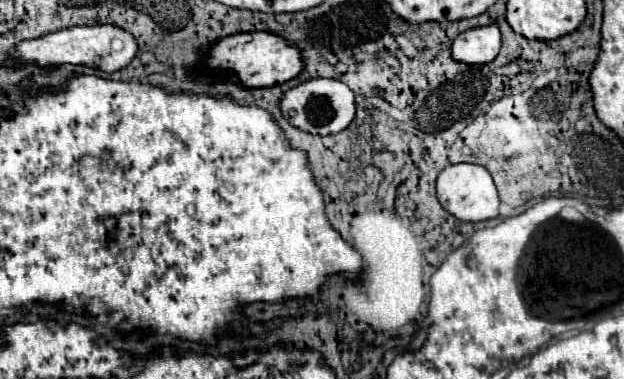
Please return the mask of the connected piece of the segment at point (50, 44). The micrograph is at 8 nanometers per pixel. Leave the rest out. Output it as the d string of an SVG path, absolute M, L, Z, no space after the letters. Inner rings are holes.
M92 24L92 26L72 26L64 28L34 40L24 40L18 44L18 60L34 60L38 66L50 68L58 64L86 64L96 66L104 72L116 72L132 62L132 58L138 52L136 38L130 32L124 32L124 28L116 24ZM100 56L100 64L94 62L94 58Z

